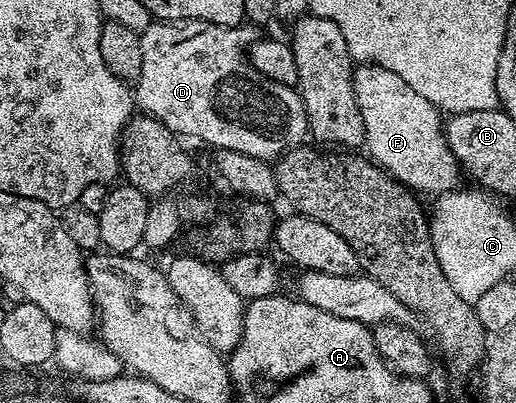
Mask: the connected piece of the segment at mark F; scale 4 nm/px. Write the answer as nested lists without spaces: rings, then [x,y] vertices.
[[[366,62],[353,71],[354,93],[366,131],[364,148],[369,159],[415,193],[455,191],[459,187],[460,169],[458,159],[446,144],[440,109],[428,102],[428,98],[420,98],[412,86],[379,64]]]

